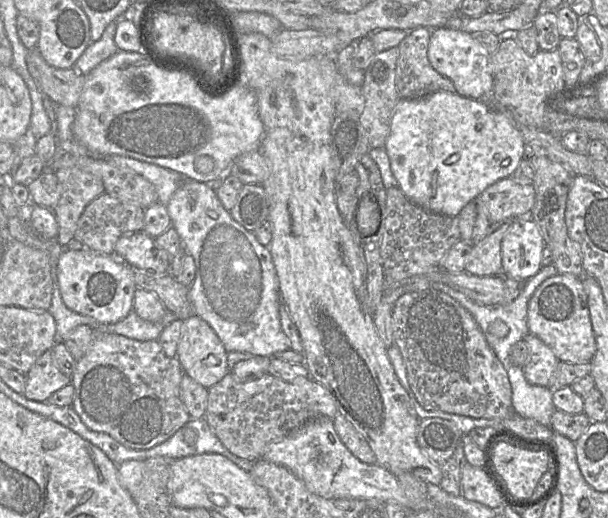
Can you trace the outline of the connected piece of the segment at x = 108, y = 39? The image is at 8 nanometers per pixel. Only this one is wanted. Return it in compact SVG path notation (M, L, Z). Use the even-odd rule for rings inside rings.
M118 20L112 21L106 27L102 37L92 42L86 48L72 68L75 68L82 75L86 76L100 63L107 60L118 51L114 41L117 21Z

